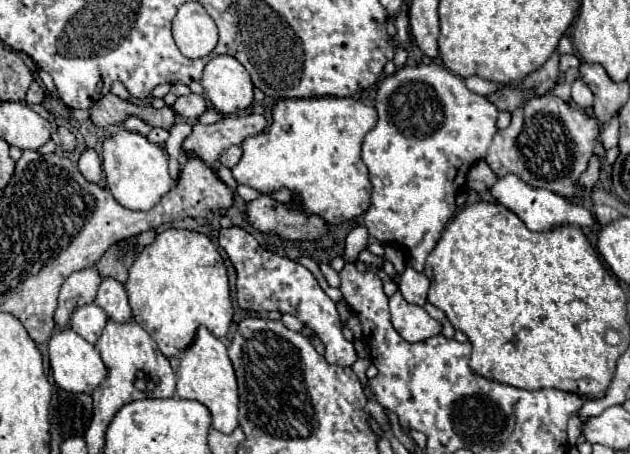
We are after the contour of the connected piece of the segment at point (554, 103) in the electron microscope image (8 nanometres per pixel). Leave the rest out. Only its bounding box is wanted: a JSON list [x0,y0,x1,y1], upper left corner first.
[485,95,599,197]

